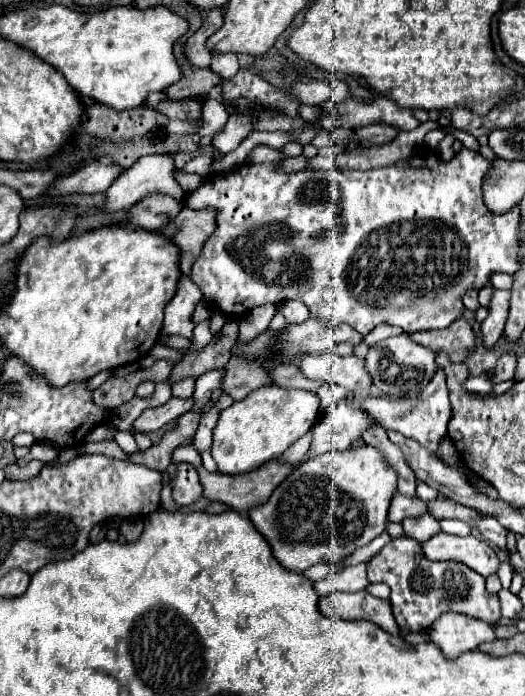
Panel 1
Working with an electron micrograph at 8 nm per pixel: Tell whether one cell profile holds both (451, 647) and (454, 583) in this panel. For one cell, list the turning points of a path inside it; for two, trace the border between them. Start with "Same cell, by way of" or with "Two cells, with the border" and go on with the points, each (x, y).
Two cells, with the border (428, 631), (431, 624), (439, 616), (447, 612), (466, 614), (471, 616), (471, 618), (478, 618), (496, 627)

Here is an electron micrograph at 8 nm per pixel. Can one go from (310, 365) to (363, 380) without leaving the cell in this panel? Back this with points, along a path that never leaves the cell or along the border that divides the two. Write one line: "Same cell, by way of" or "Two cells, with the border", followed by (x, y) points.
Same cell, by way of (334, 377), (364, 378)

